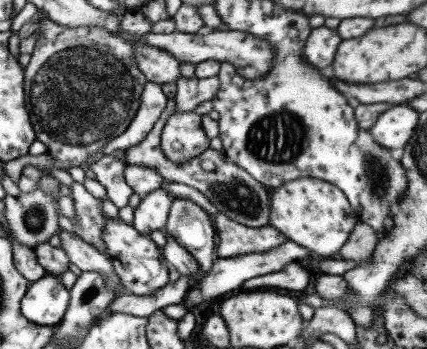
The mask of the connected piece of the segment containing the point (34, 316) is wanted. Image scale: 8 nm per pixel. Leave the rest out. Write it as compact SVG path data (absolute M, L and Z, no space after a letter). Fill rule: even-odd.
M45 274L27 286L20 300L20 313L37 326L57 325L68 305L68 291L58 277Z

